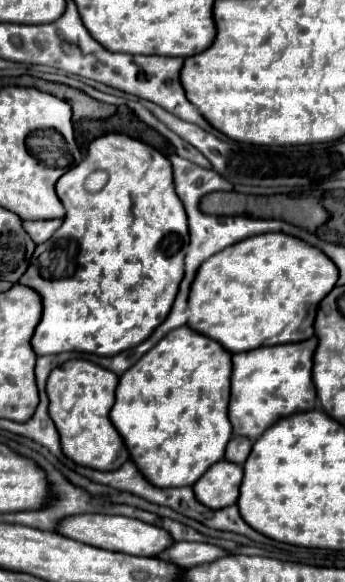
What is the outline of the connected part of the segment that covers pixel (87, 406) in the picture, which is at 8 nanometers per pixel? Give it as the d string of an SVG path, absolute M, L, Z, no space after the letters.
M69 359L67 363L51 371L47 379L49 415L61 435L61 447L65 455L79 465L113 471L129 459L127 445L109 419L117 381L119 377L113 371L103 369L87 359Z

